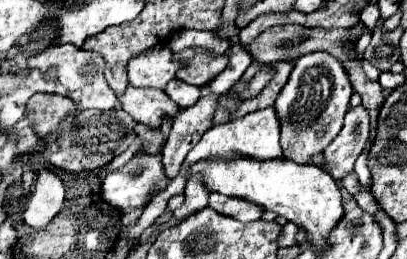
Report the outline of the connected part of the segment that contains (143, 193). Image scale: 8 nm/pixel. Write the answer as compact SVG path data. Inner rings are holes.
M134 155L122 169L110 173L102 183L102 199L118 209L146 207L156 195L156 189L164 189L168 179L162 169L160 155ZM134 167L144 167L140 175L132 175Z

